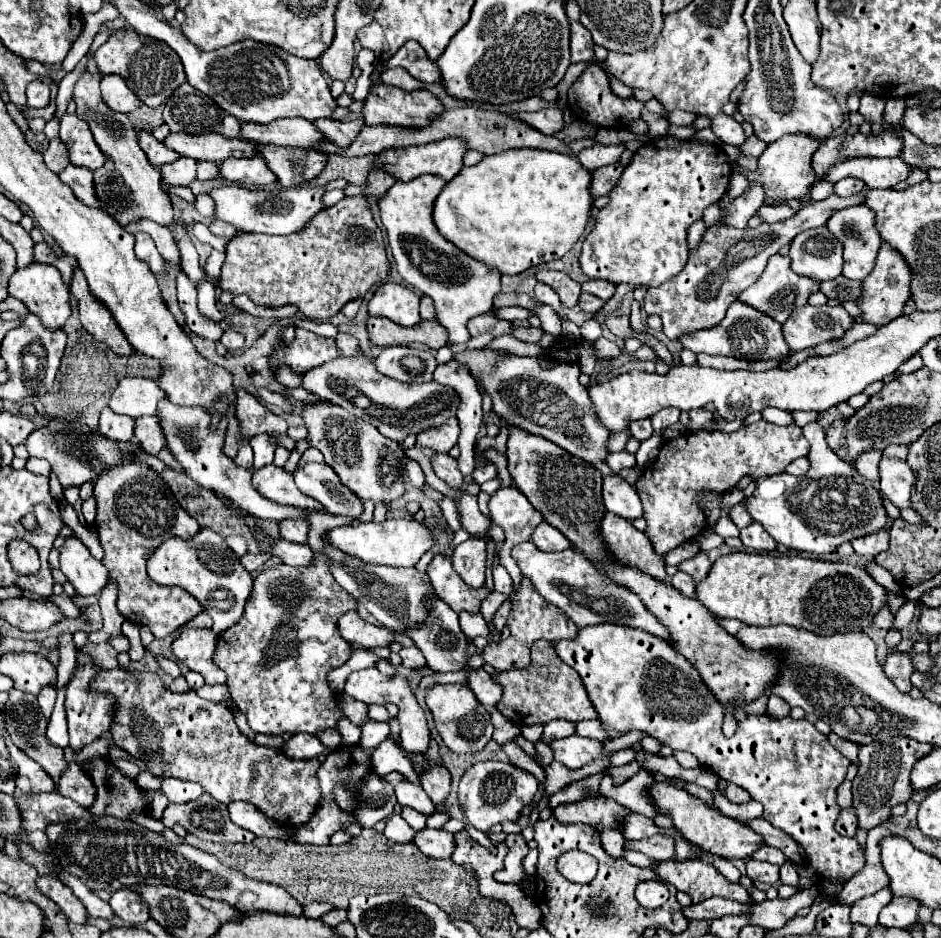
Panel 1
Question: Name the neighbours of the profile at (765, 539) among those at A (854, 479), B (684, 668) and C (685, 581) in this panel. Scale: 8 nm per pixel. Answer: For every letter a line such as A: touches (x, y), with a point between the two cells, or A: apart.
A: touches (765, 530)
B: apart
C: apart

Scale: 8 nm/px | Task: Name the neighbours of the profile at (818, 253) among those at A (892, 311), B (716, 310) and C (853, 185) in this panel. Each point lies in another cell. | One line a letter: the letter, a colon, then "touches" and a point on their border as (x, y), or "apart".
A: apart
B: touches (805, 230)
C: apart

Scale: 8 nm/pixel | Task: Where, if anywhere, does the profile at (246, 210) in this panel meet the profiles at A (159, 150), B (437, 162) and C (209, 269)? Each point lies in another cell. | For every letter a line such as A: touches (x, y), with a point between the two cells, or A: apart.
A: apart
B: apart
C: apart

